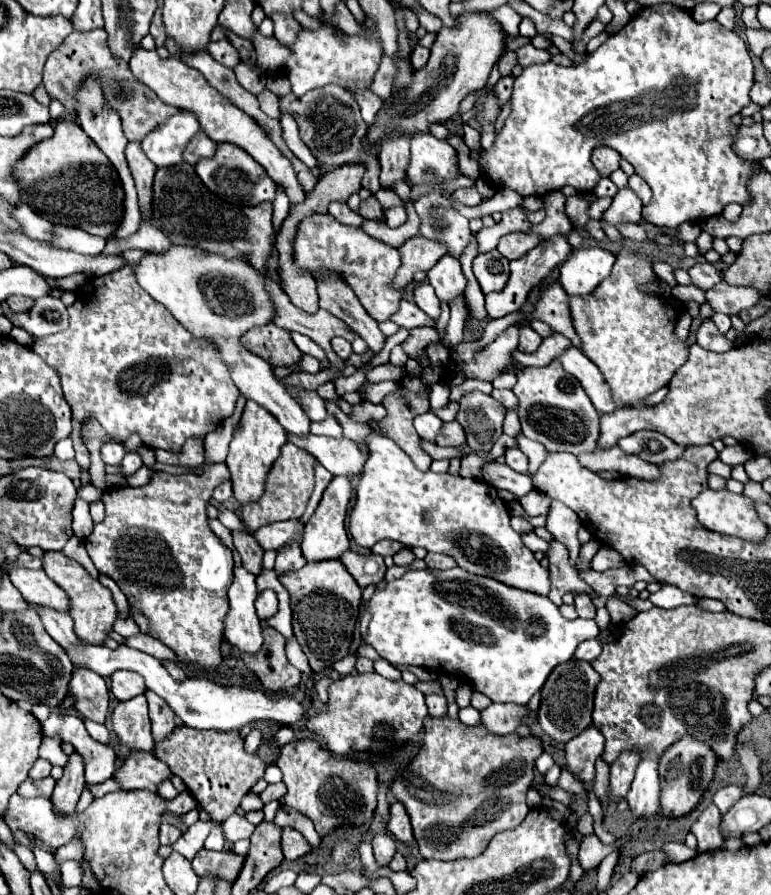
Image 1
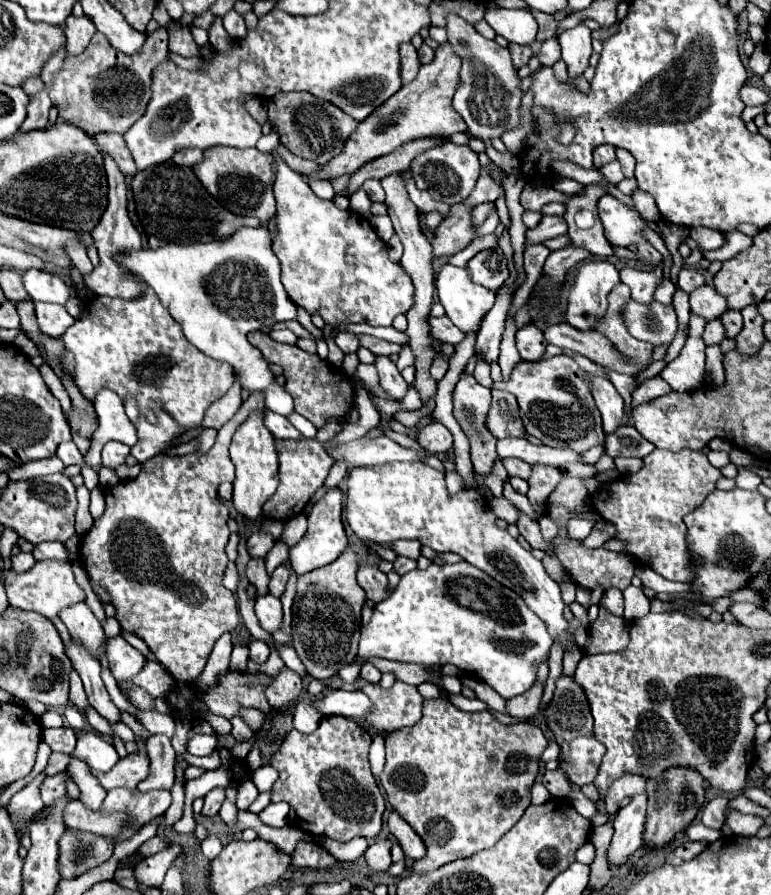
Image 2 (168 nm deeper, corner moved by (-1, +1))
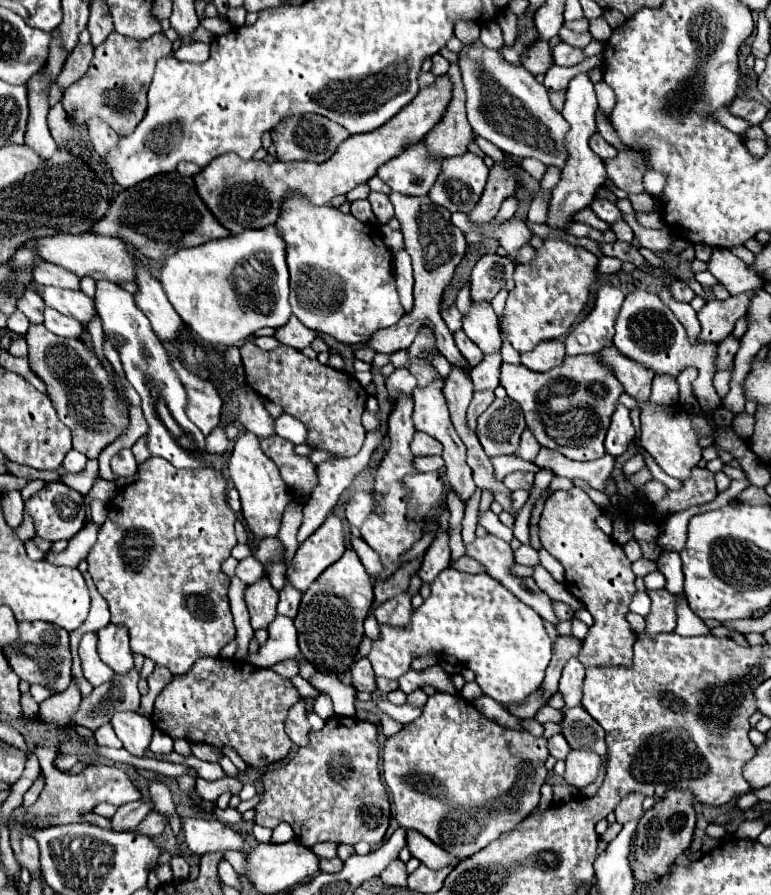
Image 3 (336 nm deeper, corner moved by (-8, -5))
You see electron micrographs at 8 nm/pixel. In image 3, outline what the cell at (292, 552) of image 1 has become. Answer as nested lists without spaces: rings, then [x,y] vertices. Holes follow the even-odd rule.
[[[285,583],[285,587],[279,593],[279,605],[277,605],[277,613],[287,615],[287,617],[295,617],[297,609],[301,603],[301,591],[297,591],[291,583]]]

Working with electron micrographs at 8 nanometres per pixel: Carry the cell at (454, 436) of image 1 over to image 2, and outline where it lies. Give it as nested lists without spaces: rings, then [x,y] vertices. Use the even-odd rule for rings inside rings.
[[[428,423],[426,427],[420,427],[416,441],[422,449],[434,455],[452,449],[452,433],[442,423]]]

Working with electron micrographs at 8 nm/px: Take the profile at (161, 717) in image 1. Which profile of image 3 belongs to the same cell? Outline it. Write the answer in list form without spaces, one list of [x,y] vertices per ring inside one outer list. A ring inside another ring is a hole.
[[[143,797],[139,801],[121,805],[111,819],[115,823],[113,831],[127,831],[127,827],[135,827],[135,823],[139,823],[153,809],[155,809],[155,803],[151,797]]]

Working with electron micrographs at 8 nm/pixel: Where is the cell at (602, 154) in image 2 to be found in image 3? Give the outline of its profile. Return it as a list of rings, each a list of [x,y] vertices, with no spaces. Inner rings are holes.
[[[595,133],[593,137],[591,137],[591,149],[601,157],[601,159],[613,159],[615,155],[617,155],[617,149],[613,147],[613,145],[609,145],[599,133]]]

